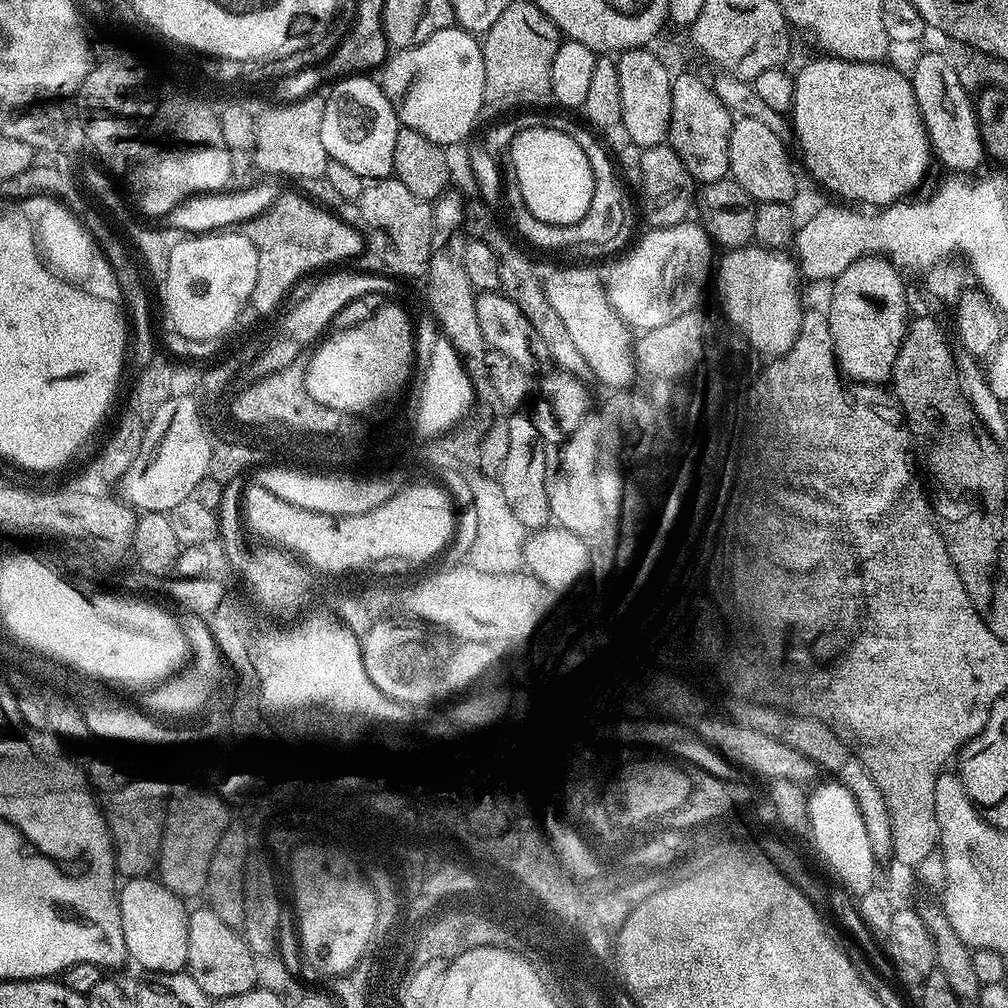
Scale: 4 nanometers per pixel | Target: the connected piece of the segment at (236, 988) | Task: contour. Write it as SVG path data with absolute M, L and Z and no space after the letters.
M211 910L192 912L188 917L188 975L198 982L198 990L205 992L213 1001L231 996L241 996L257 987L254 972L254 961L243 935L239 931L226 927L218 918L218 914Z

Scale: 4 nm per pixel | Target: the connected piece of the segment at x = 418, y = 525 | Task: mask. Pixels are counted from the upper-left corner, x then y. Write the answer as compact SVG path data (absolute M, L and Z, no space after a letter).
M256 482L244 489L242 513L249 529L295 554L305 565L324 572L348 572L351 568L367 569L380 558L405 557L419 562L438 555L452 536L452 500L441 488L436 482L430 488L410 485L405 496L384 505L381 512L331 516L282 502L263 483Z

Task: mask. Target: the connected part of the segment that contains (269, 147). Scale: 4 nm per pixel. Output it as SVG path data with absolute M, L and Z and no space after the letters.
M309 94L291 102L273 103L269 111L263 112L260 118L259 135L256 138L254 161L255 167L261 168L261 173L271 174L276 178L324 175L329 161L320 137L324 101L323 95Z

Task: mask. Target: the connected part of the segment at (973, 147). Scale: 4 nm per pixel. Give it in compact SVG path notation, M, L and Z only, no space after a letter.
M928 52L919 58L910 79L937 161L956 172L954 174L974 172L985 164L987 152L977 124L975 103L969 98L951 62L938 52Z

